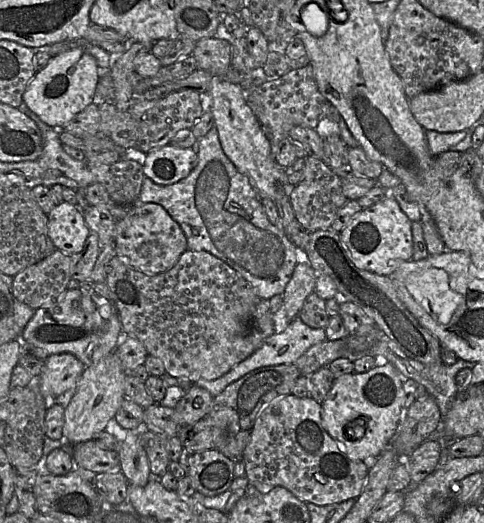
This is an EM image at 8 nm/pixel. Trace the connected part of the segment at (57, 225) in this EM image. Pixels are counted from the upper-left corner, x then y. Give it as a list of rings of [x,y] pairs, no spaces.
[[[57,204],[47,215],[48,233],[54,246],[68,255],[80,252],[90,235],[83,213],[72,204]]]

